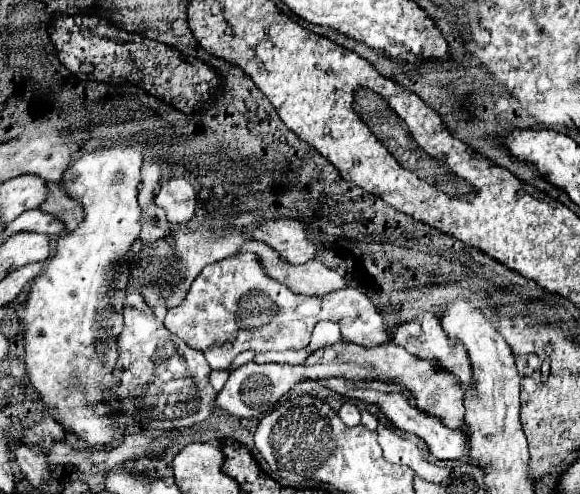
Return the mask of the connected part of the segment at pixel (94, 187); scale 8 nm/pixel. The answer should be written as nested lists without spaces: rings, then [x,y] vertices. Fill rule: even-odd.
[[[110,146],[90,150],[80,154],[80,158],[66,170],[62,186],[66,188],[66,192],[70,192],[70,196],[82,200],[86,220],[74,232],[60,234],[56,256],[50,260],[48,270],[36,276],[26,298],[26,308],[20,310],[20,324],[24,328],[26,338],[26,368],[30,374],[30,382],[40,392],[44,406],[56,408],[56,422],[70,428],[90,446],[100,448],[106,446],[114,434],[114,420],[106,416],[118,412],[120,408],[114,408],[110,404],[110,400],[116,404],[116,398],[110,392],[112,384],[102,384],[102,372],[106,372],[106,368],[102,368],[104,360],[98,360],[98,350],[94,348],[94,344],[98,342],[94,338],[98,338],[98,332],[106,328],[106,320],[110,320],[110,314],[118,314],[114,312],[114,308],[110,308],[110,304],[106,304],[106,292],[110,292],[110,264],[118,260],[118,268],[122,268],[126,252],[140,234],[140,206],[136,196],[140,184],[142,152],[144,146]]]

